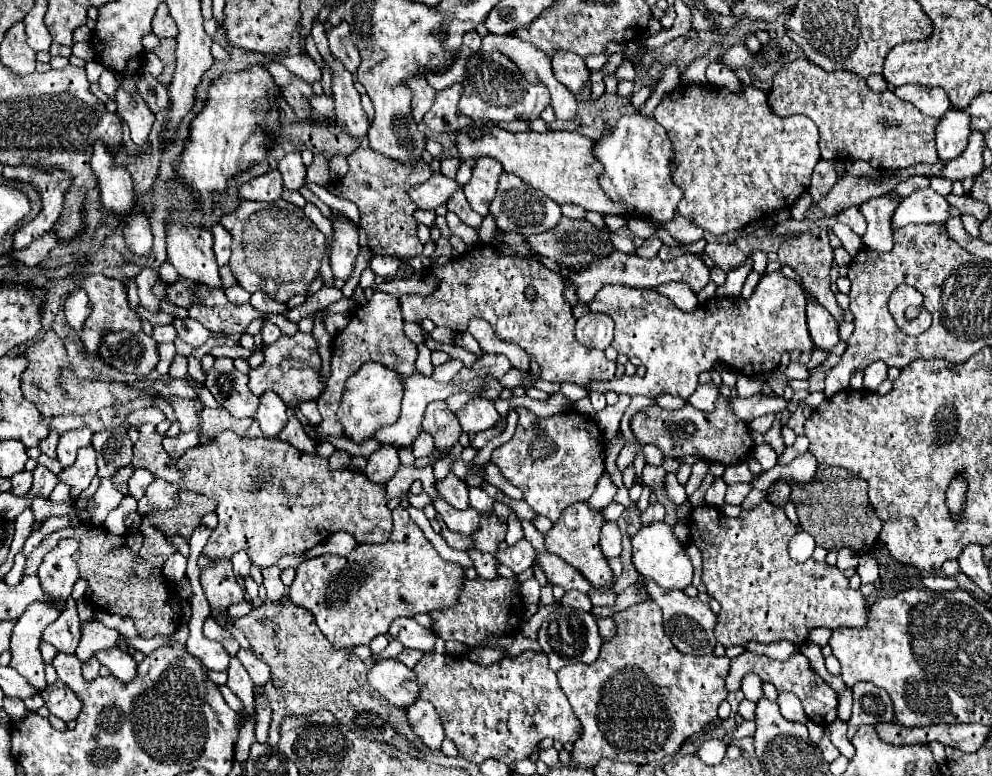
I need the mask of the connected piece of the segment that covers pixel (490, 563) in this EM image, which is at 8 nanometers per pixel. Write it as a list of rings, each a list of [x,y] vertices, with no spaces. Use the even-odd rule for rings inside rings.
[[[470,553],[472,561],[474,561],[474,569],[482,579],[496,579],[498,577],[498,559],[494,555],[488,553]]]

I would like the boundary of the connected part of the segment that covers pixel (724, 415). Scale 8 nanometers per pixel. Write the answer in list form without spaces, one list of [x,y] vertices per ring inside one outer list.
[[[718,397],[716,409],[712,413],[692,409],[692,405],[684,405],[678,411],[666,411],[654,405],[644,411],[638,411],[632,417],[630,427],[642,443],[656,445],[666,457],[676,459],[684,455],[696,455],[708,463],[722,463],[726,467],[738,465],[750,457],[756,443],[750,435],[748,425],[740,421],[724,401],[726,401],[724,397]]]

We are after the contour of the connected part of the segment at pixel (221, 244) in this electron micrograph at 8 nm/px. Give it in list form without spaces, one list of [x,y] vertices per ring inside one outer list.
[[[214,225],[212,235],[214,235],[214,253],[218,259],[218,265],[224,267],[228,265],[228,259],[230,259],[230,233],[224,231],[222,225]]]

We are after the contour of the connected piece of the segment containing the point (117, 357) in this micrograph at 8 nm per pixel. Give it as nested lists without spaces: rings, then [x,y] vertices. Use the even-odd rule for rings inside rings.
[[[130,331],[108,333],[104,337],[100,355],[104,363],[134,375],[148,375],[160,361],[158,343],[146,333]]]

